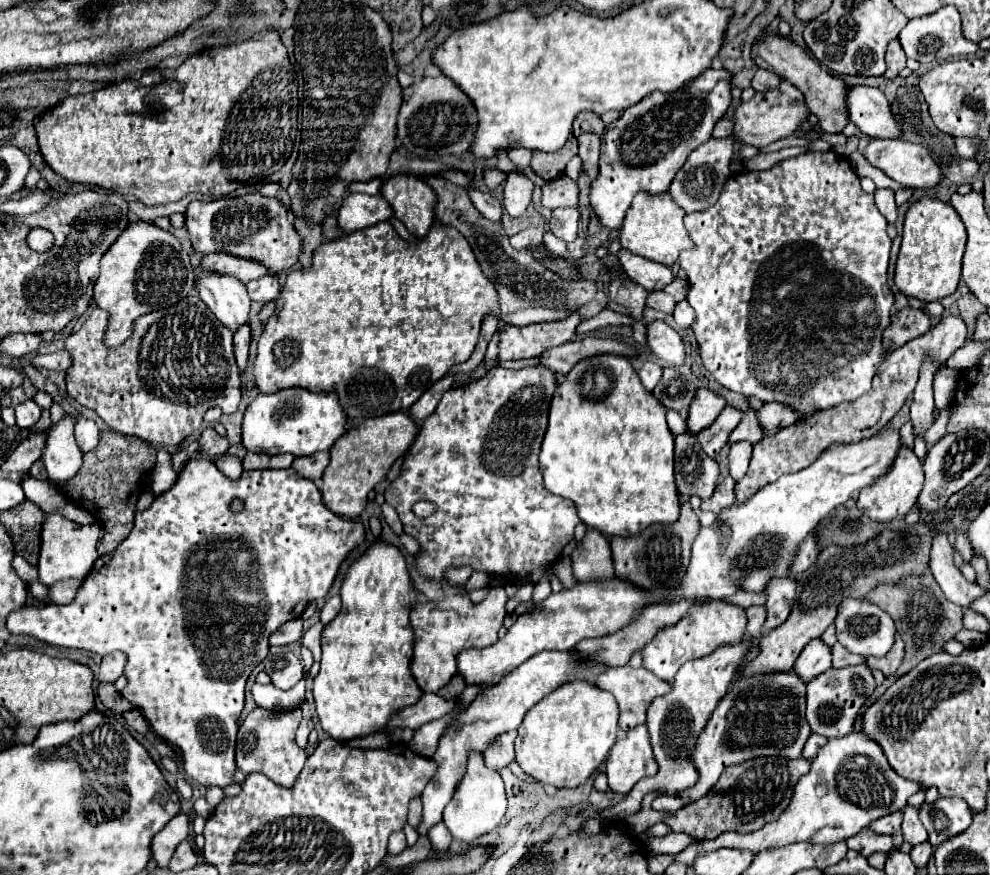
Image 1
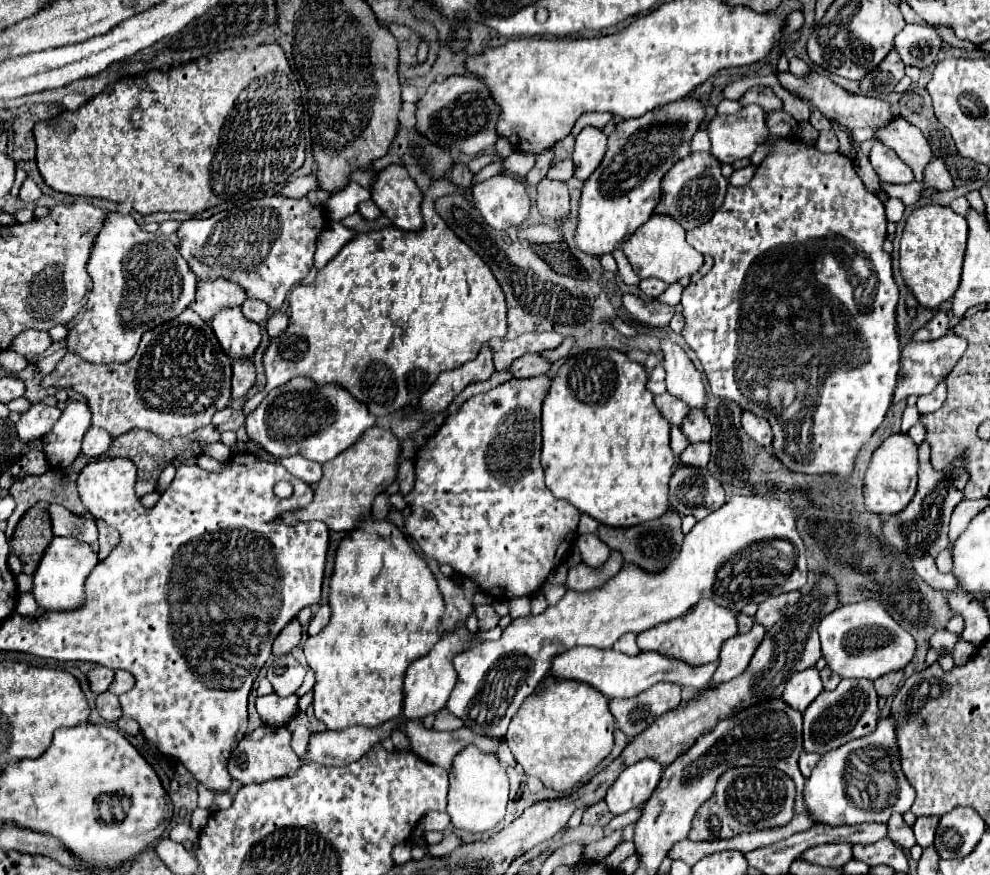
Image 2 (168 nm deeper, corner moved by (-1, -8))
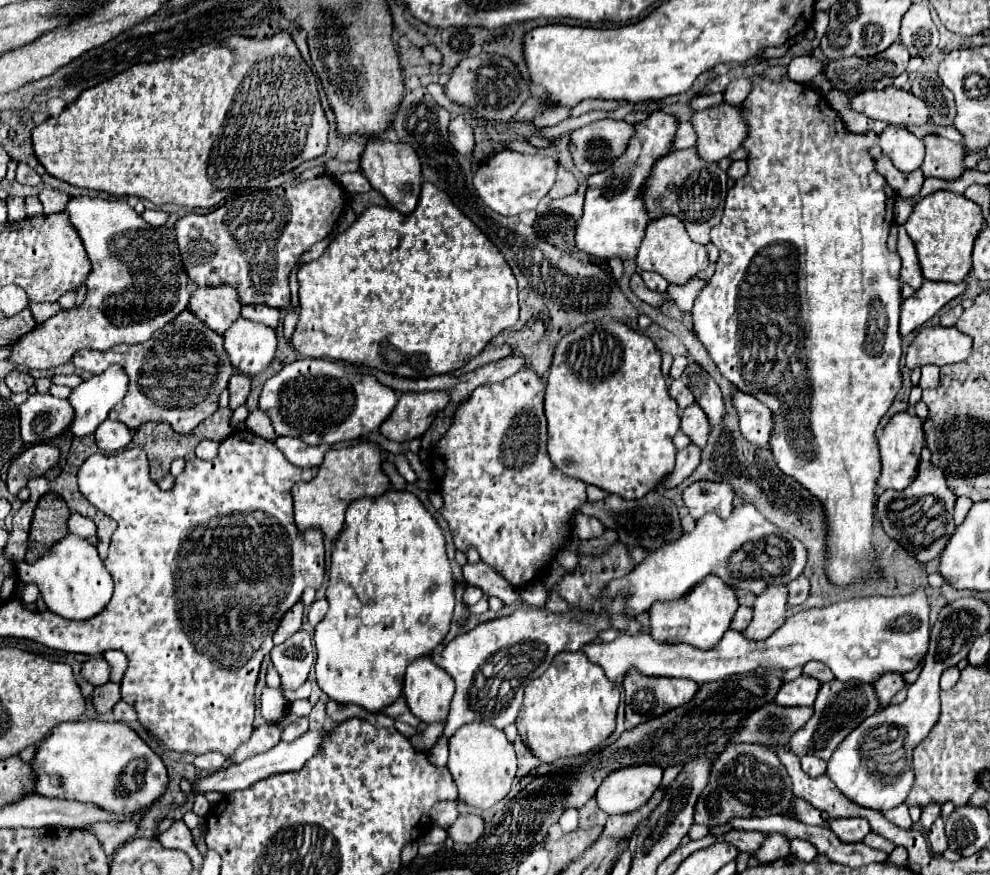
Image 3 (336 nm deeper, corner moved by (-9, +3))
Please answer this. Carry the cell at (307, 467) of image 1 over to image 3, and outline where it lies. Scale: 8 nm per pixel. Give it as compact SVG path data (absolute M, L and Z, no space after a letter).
M279 436L275 440L277 448L297 466L309 466L315 468L323 462L325 452L329 450L329 444L319 444L319 446L309 446L303 440L291 438L291 436Z

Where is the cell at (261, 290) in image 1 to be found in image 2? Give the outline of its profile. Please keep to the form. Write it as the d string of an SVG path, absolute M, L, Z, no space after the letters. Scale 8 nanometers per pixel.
M247 299L243 303L243 313L247 319L259 323L259 321L265 321L269 317L269 305L261 303L261 299Z

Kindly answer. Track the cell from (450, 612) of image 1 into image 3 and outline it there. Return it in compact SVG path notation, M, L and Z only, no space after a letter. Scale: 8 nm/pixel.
M429 656L415 660L405 672L403 698L413 716L425 724L447 720L453 692L453 678L435 666Z

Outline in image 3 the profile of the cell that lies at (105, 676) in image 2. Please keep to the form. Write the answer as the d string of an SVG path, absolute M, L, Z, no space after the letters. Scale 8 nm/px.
M103 656L97 658L89 658L83 666L81 666L81 676L91 682L93 686L101 686L105 682L109 682L109 664L103 660Z

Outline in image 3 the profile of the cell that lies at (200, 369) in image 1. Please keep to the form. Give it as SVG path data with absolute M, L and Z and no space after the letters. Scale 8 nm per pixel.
M189 310L157 330L147 342L133 346L117 344L105 352L77 350L73 364L91 374L101 374L109 364L121 364L129 374L127 396L111 408L109 420L123 422L131 430L145 422L167 422L175 432L185 434L217 410L219 394L227 388L233 374L223 338L201 324Z

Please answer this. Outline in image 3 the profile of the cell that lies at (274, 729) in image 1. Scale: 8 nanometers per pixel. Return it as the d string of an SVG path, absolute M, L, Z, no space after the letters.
M275 724L259 726L259 728L253 730L251 738L245 744L241 744L241 748L237 748L237 752L233 754L231 760L233 762L243 762L249 756L255 756L255 754L271 750L275 744L279 744L279 740L281 740L281 730Z

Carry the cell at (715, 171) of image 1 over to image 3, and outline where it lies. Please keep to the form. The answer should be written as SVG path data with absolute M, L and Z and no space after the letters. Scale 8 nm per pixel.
M693 148L661 156L661 160L653 164L653 172L641 188L641 200L645 204L649 220L657 220L667 214L677 216L685 224L689 236L701 244L707 244L711 240L709 230L721 222L725 196L727 174L717 164L709 164L697 158L697 152Z

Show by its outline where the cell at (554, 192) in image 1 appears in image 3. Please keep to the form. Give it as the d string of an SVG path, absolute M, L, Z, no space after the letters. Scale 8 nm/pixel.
M559 166L559 170L557 170L557 180L555 180L553 188L549 190L549 196L551 196L553 200L563 198L563 196L569 196L569 194L573 194L573 192L577 190L577 186L579 186L579 184L577 184L575 176L573 176L571 172L567 172L565 168Z

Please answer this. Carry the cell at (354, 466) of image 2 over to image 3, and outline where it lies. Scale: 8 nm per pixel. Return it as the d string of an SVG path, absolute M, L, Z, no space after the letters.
M359 442L345 448L329 448L317 470L317 476L309 482L297 482L291 490L297 528L301 532L315 528L323 534L323 538L335 540L343 528L345 510L353 500L363 496L379 496L391 488L389 478L381 470L381 462L381 448L371 442Z

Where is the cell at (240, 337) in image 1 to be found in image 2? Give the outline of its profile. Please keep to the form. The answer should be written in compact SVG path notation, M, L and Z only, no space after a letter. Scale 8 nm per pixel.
M251 359L233 361L233 399L243 397L255 385L255 367Z

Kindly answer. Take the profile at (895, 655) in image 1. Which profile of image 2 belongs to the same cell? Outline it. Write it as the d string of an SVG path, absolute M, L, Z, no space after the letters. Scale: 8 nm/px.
M891 671L889 675L883 675L881 679L875 681L875 689L877 689L879 695L889 697L895 691L895 687L899 685L901 679L903 679L903 671Z

